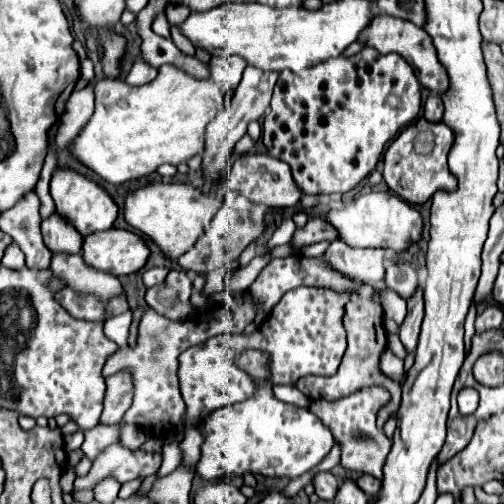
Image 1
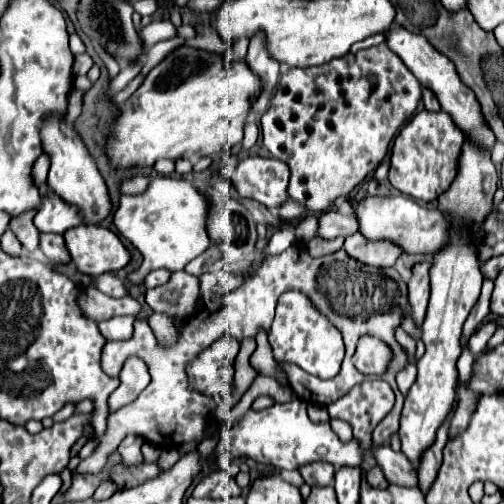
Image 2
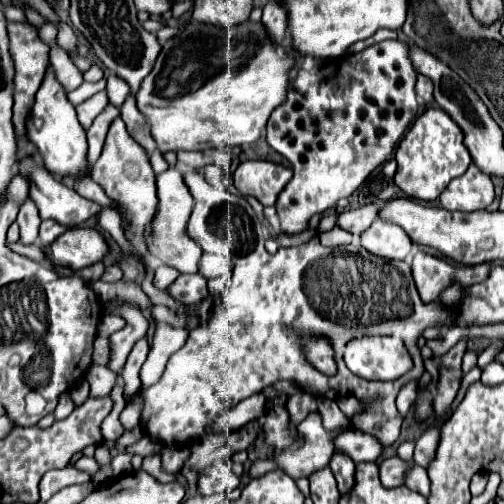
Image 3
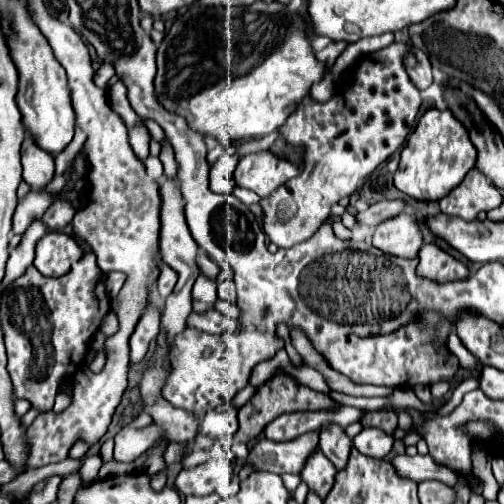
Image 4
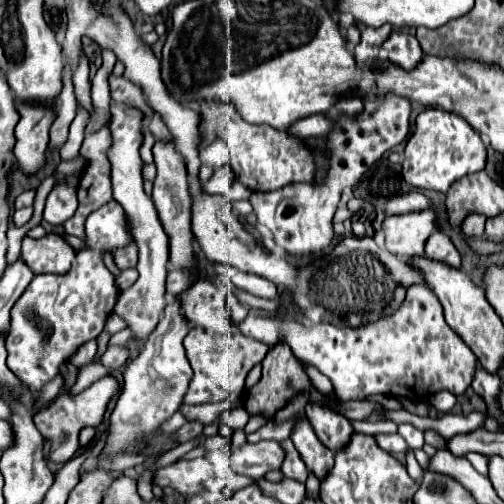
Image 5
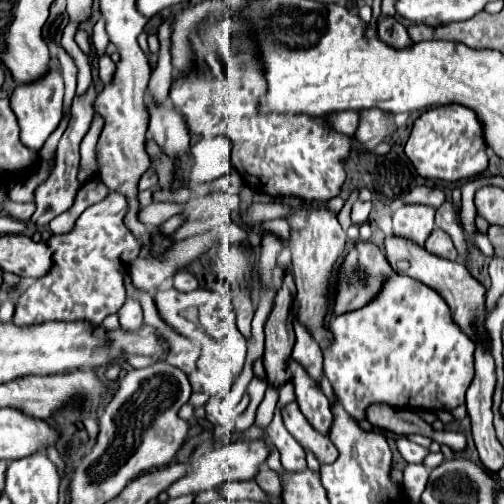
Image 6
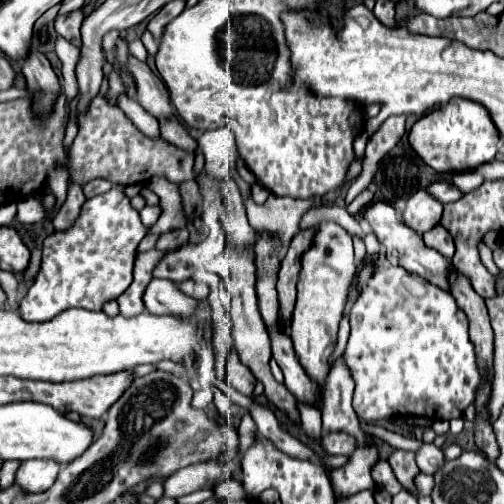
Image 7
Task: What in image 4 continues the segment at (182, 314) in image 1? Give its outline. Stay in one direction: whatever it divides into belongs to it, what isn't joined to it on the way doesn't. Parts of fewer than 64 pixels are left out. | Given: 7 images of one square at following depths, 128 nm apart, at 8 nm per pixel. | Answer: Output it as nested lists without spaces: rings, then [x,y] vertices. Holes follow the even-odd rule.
[[[200,274],[196,278],[194,286],[192,286],[192,308],[194,308],[194,312],[212,310],[212,306],[214,306],[216,300],[218,300],[216,282]]]

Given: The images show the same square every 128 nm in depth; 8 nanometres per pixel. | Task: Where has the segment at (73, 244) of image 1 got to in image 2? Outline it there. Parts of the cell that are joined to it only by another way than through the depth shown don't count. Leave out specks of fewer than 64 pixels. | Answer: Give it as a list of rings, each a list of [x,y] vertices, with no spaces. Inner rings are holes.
[[[50,194],[42,198],[42,206],[34,218],[34,224],[44,234],[64,234],[82,224],[82,216],[76,212],[76,206],[70,206],[56,194]]]

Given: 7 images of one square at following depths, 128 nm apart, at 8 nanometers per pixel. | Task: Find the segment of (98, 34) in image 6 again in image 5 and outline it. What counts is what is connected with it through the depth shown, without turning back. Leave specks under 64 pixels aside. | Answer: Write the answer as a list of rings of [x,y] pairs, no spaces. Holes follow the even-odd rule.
[[[108,50],[102,52],[102,60],[104,64],[98,68],[94,80],[92,80],[92,102],[94,102],[94,118],[88,124],[88,130],[96,132],[104,126],[106,118],[110,116],[108,108],[110,108],[110,86],[108,86],[108,76],[116,64],[116,56]]]

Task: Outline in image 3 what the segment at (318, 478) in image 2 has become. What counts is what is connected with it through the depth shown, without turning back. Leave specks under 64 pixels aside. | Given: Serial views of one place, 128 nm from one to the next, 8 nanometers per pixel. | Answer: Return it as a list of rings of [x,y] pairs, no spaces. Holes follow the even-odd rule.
[[[312,412],[306,416],[306,420],[302,420],[300,424],[300,432],[304,434],[304,442],[296,448],[292,448],[290,452],[280,452],[276,454],[276,462],[278,466],[296,478],[310,478],[310,474],[324,470],[332,458],[332,440],[336,432],[326,430],[322,423],[320,412]]]

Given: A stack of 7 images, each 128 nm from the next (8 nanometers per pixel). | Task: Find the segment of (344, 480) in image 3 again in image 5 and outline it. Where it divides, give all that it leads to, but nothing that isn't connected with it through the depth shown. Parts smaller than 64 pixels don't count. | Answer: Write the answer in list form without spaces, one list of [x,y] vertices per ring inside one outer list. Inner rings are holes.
[[[308,404],[306,416],[308,416],[310,426],[314,428],[318,440],[324,442],[324,446],[330,448],[332,452],[342,450],[348,444],[348,436],[352,436],[352,432],[354,432],[350,420],[346,420],[344,416],[332,412],[328,408]]]

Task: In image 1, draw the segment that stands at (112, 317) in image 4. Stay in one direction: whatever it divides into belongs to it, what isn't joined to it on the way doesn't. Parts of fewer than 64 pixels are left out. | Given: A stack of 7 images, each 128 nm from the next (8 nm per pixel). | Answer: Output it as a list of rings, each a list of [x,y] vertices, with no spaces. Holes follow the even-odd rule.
[[[126,310],[124,314],[118,314],[118,316],[114,316],[114,318],[104,322],[104,336],[108,340],[116,342],[120,348],[124,348],[130,324],[132,324],[132,312]]]

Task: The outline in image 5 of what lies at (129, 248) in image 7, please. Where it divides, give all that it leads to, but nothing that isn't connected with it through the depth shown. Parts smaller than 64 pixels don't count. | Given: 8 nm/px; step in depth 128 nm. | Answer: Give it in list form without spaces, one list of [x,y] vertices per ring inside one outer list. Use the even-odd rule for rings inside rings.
[[[108,202],[86,220],[86,250],[76,252],[70,272],[64,276],[58,274],[40,274],[28,284],[24,294],[16,300],[10,312],[10,332],[6,338],[8,350],[8,368],[14,376],[20,376],[32,392],[50,382],[58,368],[70,360],[78,346],[88,340],[98,338],[104,328],[104,322],[116,306],[118,288],[114,284],[114,274],[104,266],[102,254],[112,248],[128,244],[128,230],[124,220],[124,208],[116,202]]]

